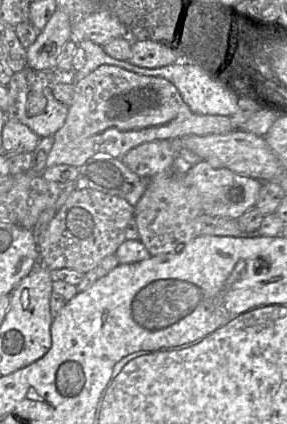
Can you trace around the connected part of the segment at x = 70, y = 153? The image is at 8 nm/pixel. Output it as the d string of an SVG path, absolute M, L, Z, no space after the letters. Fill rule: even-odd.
M101 65L88 76L74 83L74 97L68 106L66 120L53 138L45 168L65 164L73 167L83 165L93 156L109 155L122 159L131 149L155 140L172 140L184 135L227 134L234 130L231 118L221 115L194 113L182 99L178 89L170 81L144 76L113 65Z

